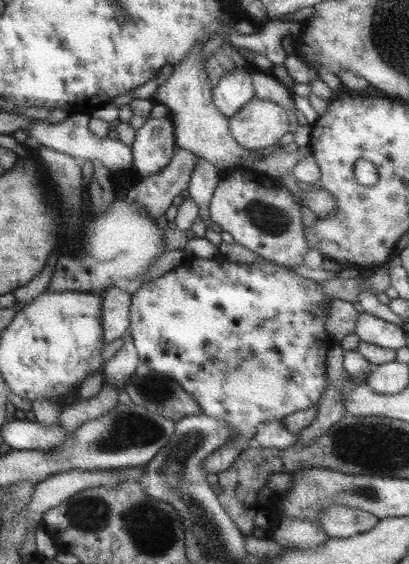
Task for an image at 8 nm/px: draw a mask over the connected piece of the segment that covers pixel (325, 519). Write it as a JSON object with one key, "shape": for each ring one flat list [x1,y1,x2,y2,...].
{"shape":[[341,504,324,506,320,512,321,528,335,538,349,538,362,532,369,532,379,521,380,518,370,512]]}

